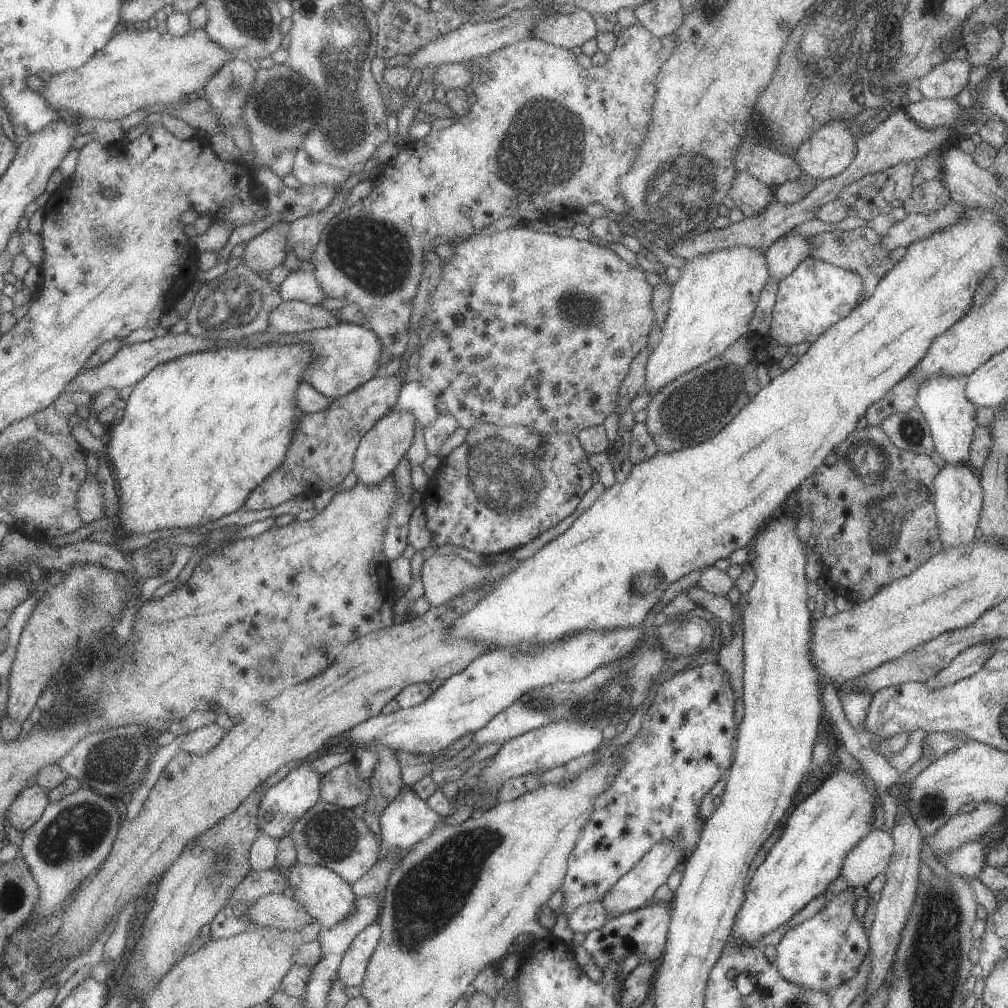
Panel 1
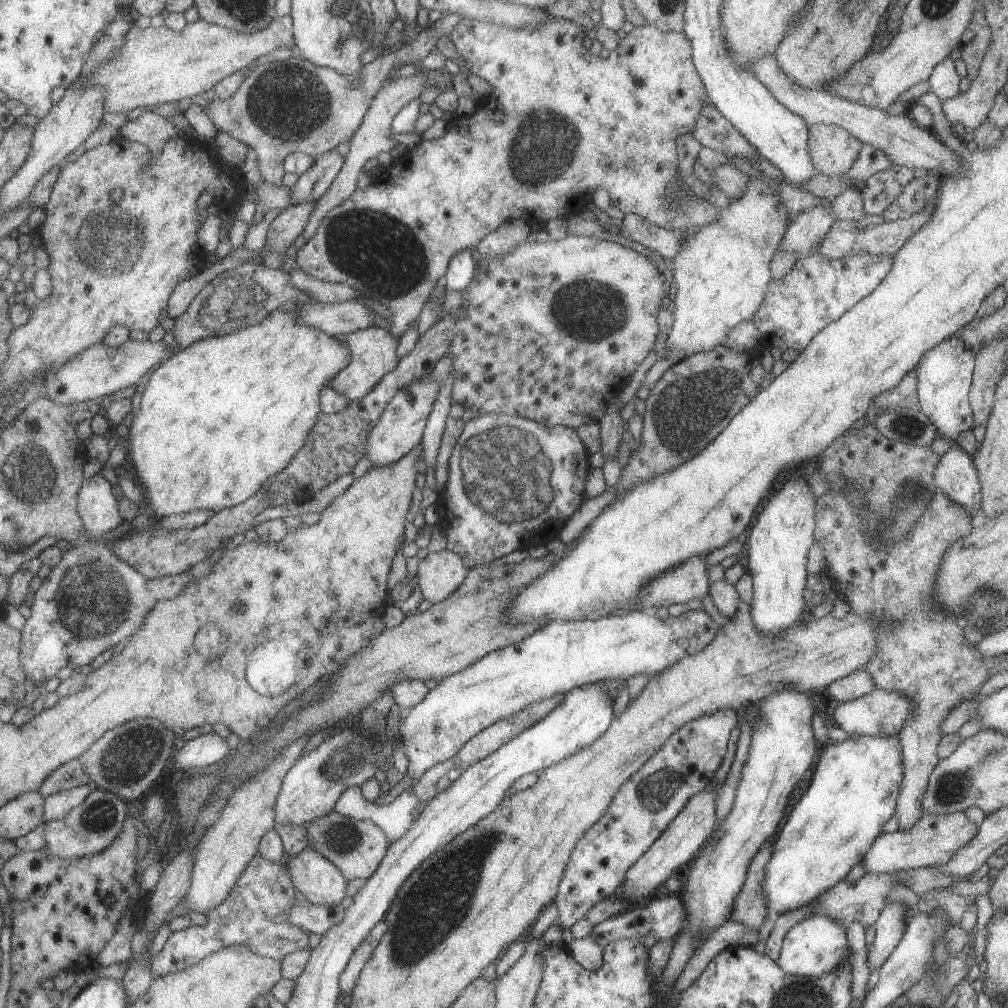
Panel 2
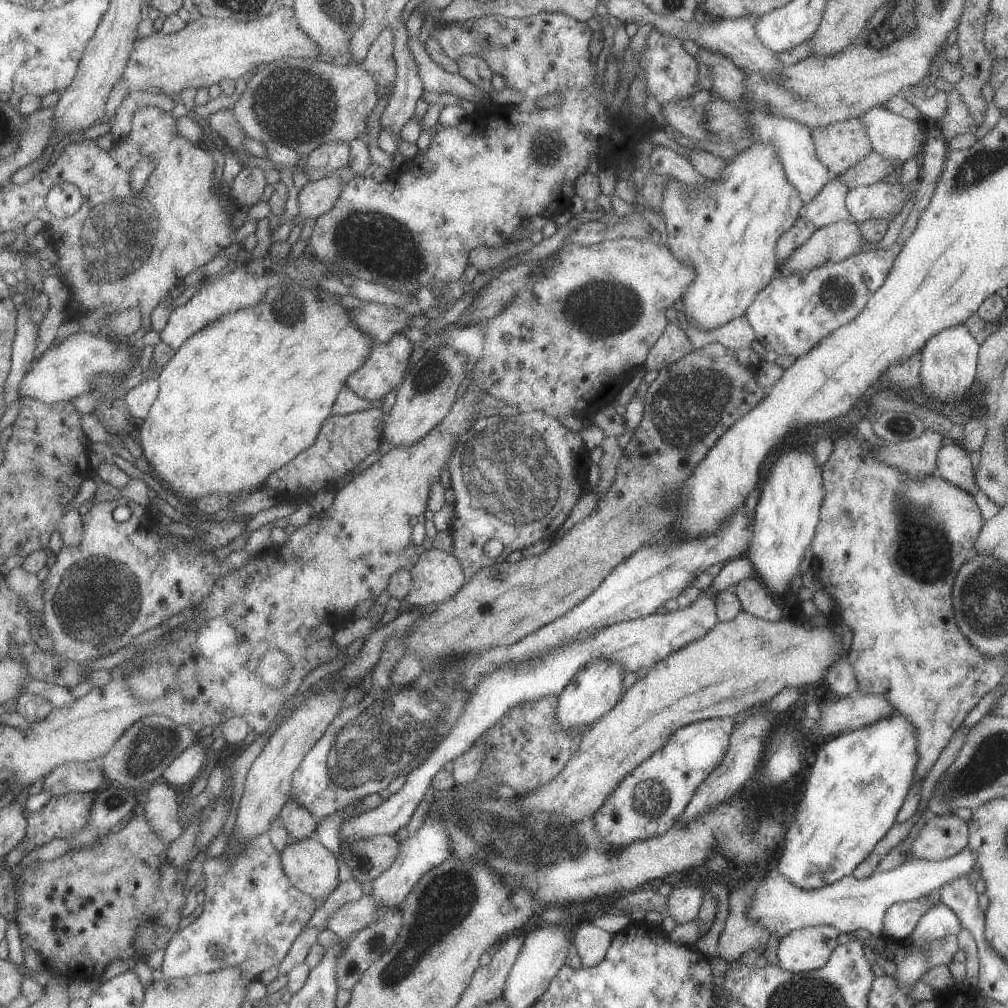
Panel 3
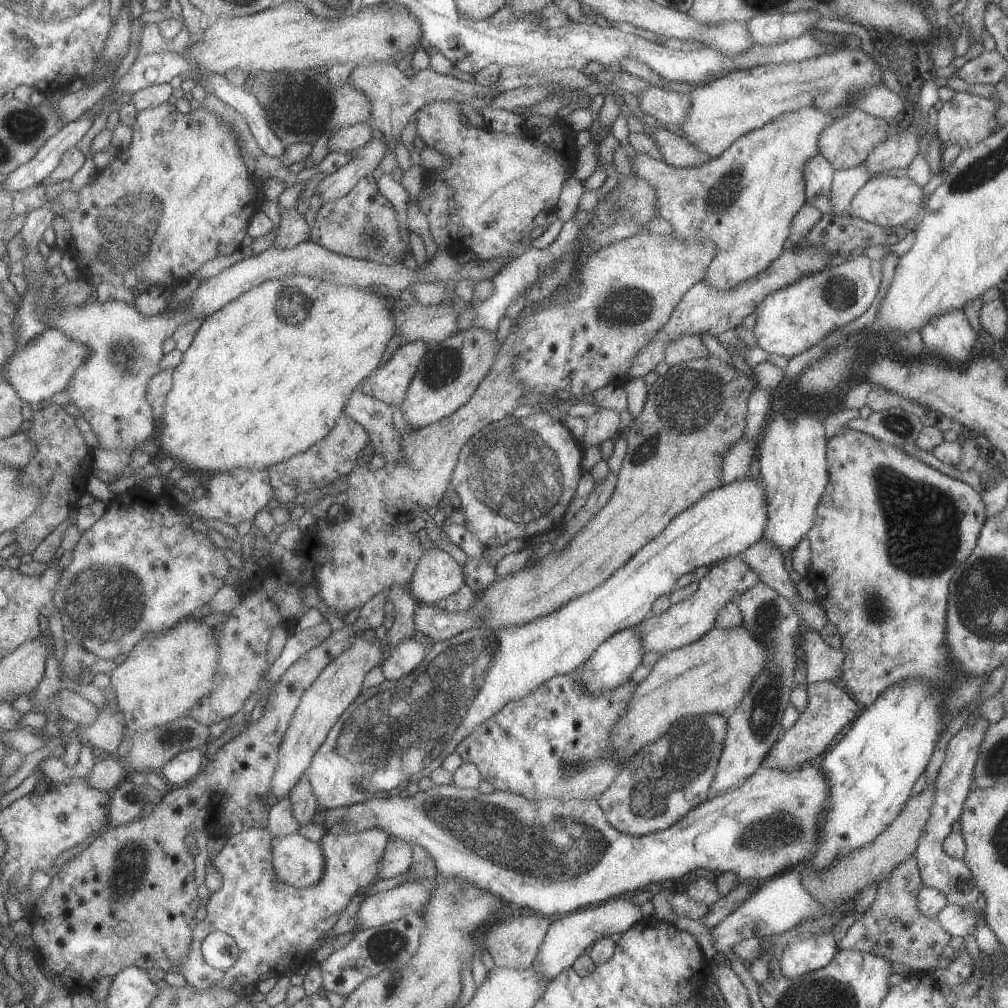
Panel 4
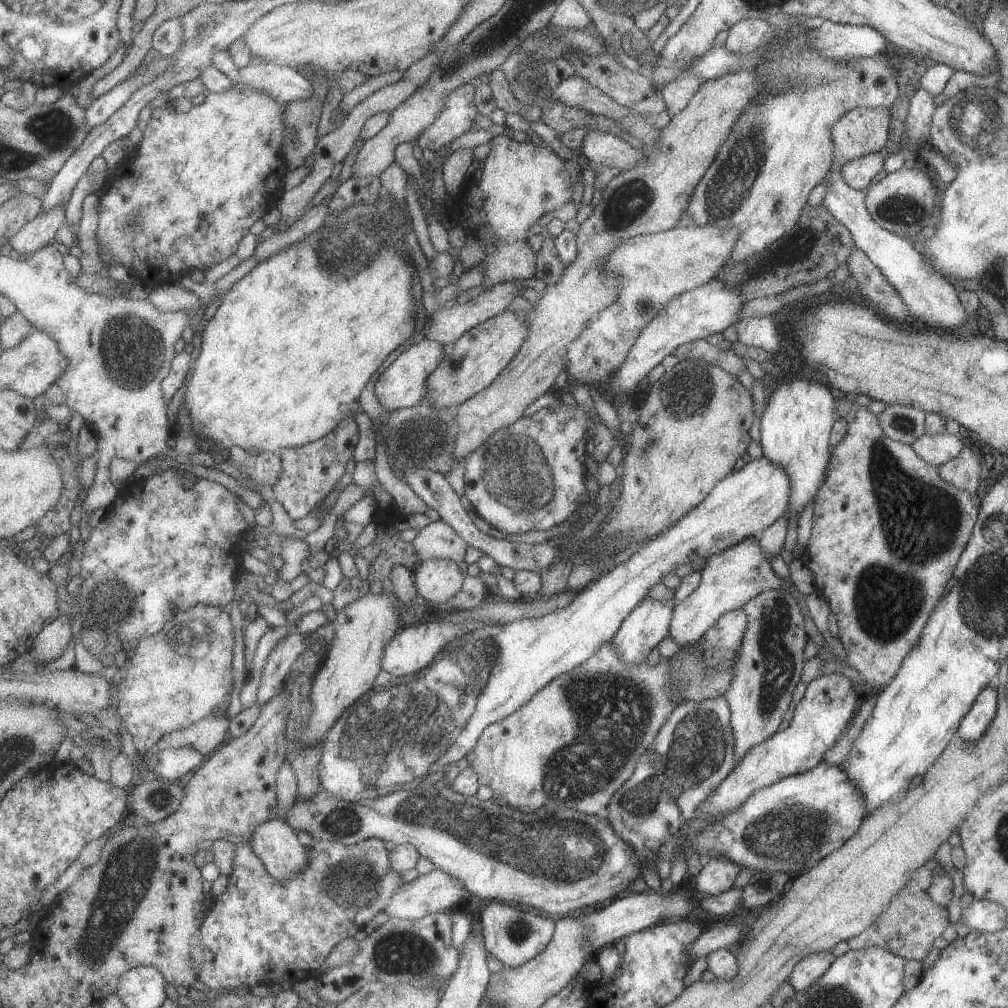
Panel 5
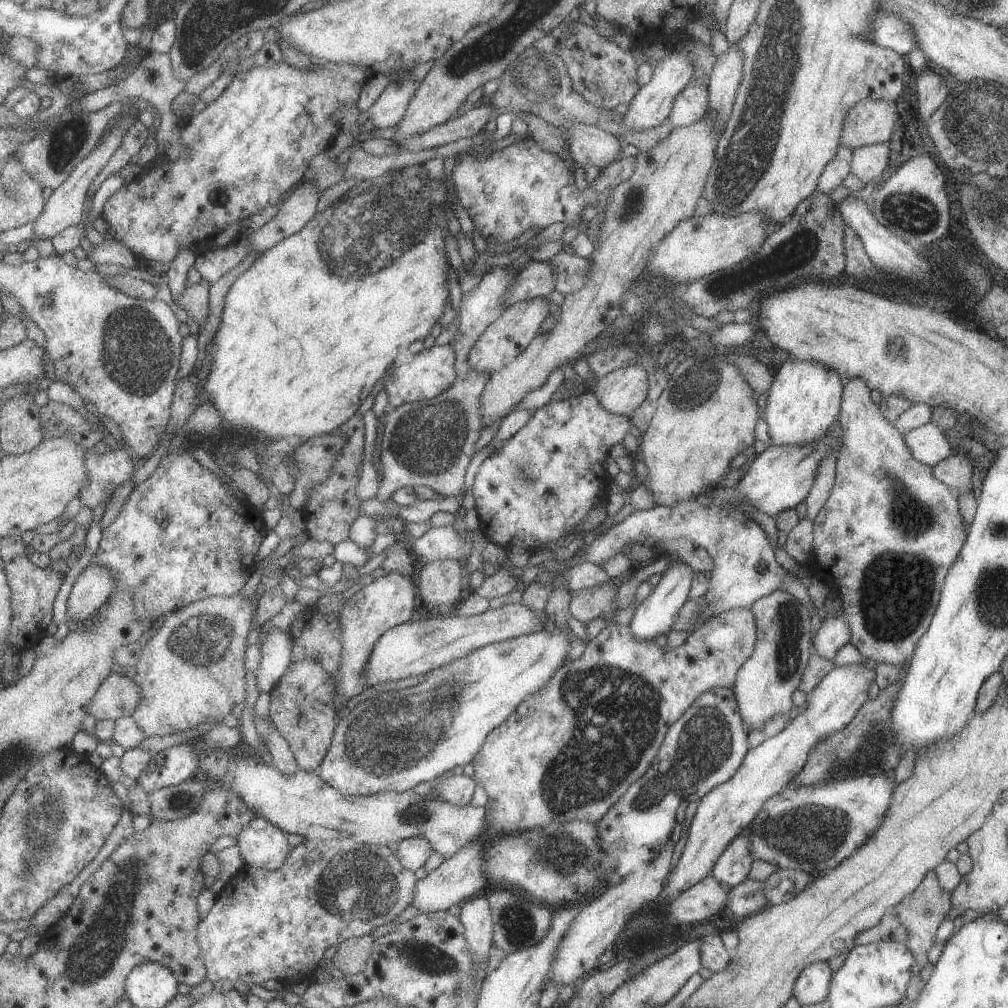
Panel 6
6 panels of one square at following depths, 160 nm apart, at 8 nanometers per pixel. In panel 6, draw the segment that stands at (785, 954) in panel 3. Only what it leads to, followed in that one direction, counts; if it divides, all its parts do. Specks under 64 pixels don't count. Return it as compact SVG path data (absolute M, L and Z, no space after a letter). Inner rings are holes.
M827 961L807 965L795 979L792 997L802 1004L815 1004L825 1000L832 972Z

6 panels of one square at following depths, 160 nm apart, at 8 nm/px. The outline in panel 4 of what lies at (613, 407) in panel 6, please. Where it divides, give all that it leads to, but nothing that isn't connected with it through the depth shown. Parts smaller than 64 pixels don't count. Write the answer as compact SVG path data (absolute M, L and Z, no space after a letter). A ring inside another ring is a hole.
M805 246L805 248L794 247L785 249L782 254L773 260L765 270L745 282L739 282L737 286L729 288L729 290L721 290L717 292L715 288L707 286L705 282L697 282L691 286L681 300L677 302L673 312L671 312L669 320L661 326L661 330L657 330L657 334L637 352L637 356L633 358L631 366L629 366L629 377L642 378L663 359L663 350L671 340L677 340L679 336L685 334L710 334L716 338L719 334L729 329L736 329L741 322L751 313L755 311L755 306L771 292L783 289L798 280L800 276L810 273L817 273L825 268L832 259L823 248L815 248L815 246Z

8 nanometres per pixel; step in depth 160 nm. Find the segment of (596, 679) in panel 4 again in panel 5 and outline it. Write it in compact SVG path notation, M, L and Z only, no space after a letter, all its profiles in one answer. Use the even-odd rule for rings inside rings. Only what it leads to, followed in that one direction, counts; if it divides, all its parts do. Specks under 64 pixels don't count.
M647 597L637 604L623 619L617 632L612 636L611 642L618 650L620 659L628 663L640 663L645 661L648 652L668 635L672 610L676 604L673 597L669 600L655 600Z

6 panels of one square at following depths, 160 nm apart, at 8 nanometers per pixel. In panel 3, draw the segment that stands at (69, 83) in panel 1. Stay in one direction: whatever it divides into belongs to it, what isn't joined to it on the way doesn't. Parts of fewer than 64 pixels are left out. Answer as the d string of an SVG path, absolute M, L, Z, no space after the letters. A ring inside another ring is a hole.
M279 6L271 14L254 21L200 15L176 33L155 31L133 44L121 76L124 96L143 91L163 92L170 96L188 88L214 90L221 79L237 81L237 78L248 77L264 64L289 57L309 60L322 58L317 43L298 27L292 7Z

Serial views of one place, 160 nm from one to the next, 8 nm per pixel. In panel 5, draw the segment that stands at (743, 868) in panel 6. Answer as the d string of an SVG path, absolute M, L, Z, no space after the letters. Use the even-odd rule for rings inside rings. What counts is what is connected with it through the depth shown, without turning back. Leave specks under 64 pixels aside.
M719 856L703 861L702 868L695 875L694 888L697 895L718 895L734 886L742 868L728 858Z

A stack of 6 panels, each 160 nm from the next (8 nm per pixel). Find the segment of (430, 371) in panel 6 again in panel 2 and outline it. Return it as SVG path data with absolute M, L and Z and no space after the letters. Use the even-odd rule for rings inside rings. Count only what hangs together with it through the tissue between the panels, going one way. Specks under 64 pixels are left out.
M369 327L337 337L350 352L349 364L342 368L331 380L330 387L348 400L360 399L365 396L380 380L384 374L391 372L398 363L395 356L398 340L380 327Z

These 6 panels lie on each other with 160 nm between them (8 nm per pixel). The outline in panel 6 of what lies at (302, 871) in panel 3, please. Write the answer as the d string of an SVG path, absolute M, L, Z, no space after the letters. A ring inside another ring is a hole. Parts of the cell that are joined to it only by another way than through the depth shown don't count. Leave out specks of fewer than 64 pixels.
M253 817L236 836L236 845L247 866L266 871L277 870L293 846L287 843L287 834L264 818Z

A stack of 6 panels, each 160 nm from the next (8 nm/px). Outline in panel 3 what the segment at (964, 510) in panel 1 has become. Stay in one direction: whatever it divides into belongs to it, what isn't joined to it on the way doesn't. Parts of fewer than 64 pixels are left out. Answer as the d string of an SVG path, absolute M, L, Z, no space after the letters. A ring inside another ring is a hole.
M957 442L945 444L936 454L935 474L972 494L977 487L973 486L974 474L967 453Z

